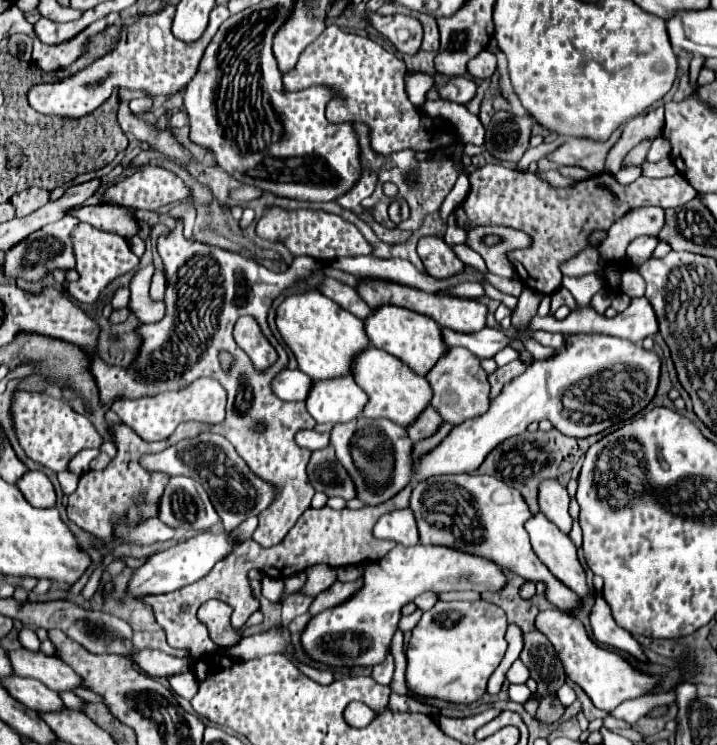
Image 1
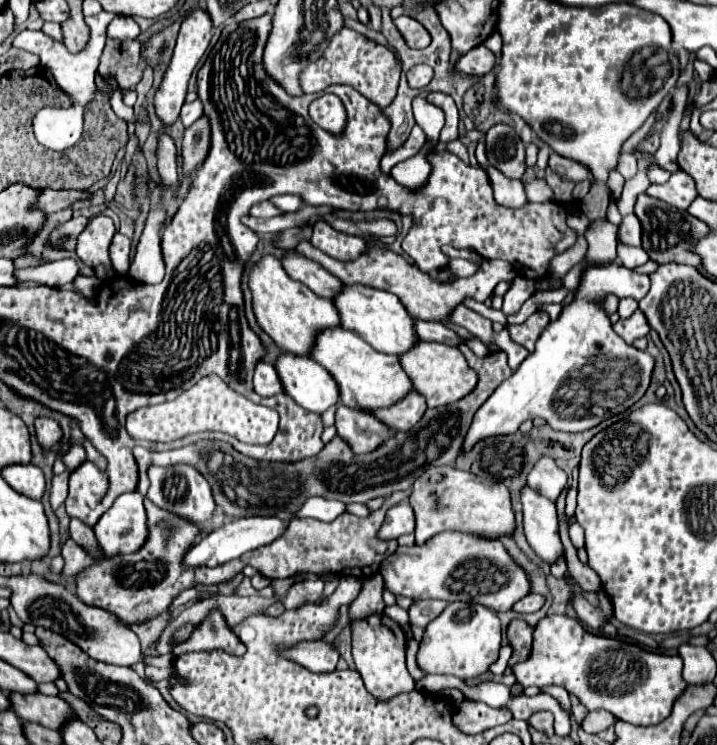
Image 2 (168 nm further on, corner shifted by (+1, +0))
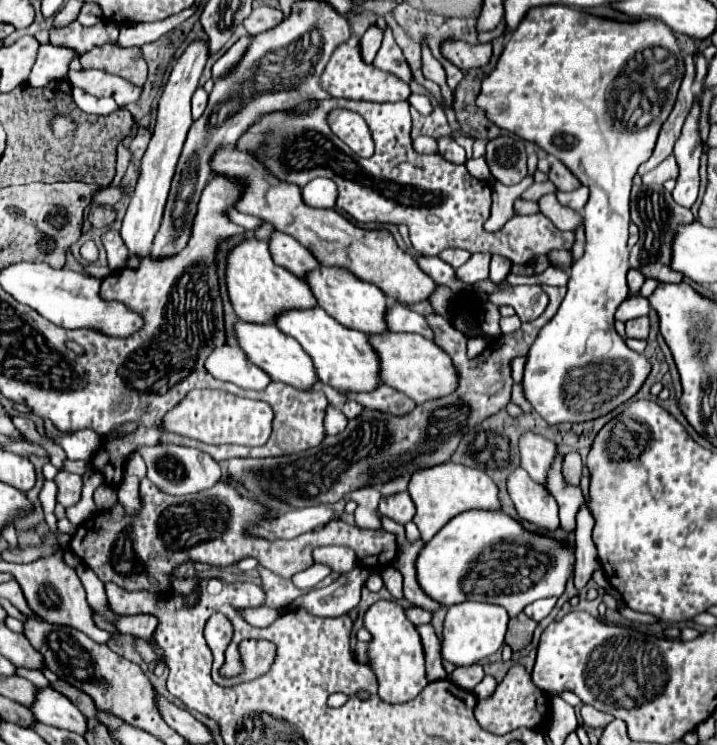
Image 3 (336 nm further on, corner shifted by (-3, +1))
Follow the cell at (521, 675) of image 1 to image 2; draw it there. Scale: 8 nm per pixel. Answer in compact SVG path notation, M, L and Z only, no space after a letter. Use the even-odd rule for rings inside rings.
M566 614L546 616L538 622L538 626L534 628L534 644L532 644L530 660L516 664L514 674L522 686L540 686L540 688L550 686L550 684L564 686L570 694L576 694L578 700L588 710L608 710L618 720L630 722L634 726L654 726L654 724L666 720L672 712L674 702L688 688L688 682L682 678L682 658L680 656L648 652L648 650L640 648L638 644L594 634L588 628L584 628L578 618L570 618Z

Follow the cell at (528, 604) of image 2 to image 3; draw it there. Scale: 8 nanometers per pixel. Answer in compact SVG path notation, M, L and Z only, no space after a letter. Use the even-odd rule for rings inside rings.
M556 597L538 599L538 601L530 603L530 605L524 609L524 613L526 613L530 619L534 619L534 621L542 621L542 619L552 611L554 605L556 605Z

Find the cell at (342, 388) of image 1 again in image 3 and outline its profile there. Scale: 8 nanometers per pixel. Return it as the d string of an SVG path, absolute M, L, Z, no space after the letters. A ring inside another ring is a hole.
M240 321L236 325L240 347L250 357L254 365L264 369L274 381L292 385L298 391L308 391L312 385L318 383L318 375L314 373L314 365L310 361L310 355L294 341L292 337L286 337L286 333L278 331L276 325L256 325L256 323L244 323Z

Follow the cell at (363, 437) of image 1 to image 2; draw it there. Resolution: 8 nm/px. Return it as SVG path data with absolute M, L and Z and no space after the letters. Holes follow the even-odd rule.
M338 404L336 428L338 436L346 438L354 446L354 452L358 454L378 448L378 444L382 444L386 438L390 438L390 434L394 434L386 424L378 422L378 418L374 418L370 412L348 408L344 404Z

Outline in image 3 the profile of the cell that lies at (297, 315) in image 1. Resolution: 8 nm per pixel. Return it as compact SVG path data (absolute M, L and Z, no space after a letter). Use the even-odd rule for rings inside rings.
M248 239L242 241L238 247L234 247L228 257L226 283L236 315L242 321L250 323L276 323L276 317L280 317L282 311L318 307L312 289L296 275L292 275L288 269L276 265L268 249L270 249L268 243L260 239Z

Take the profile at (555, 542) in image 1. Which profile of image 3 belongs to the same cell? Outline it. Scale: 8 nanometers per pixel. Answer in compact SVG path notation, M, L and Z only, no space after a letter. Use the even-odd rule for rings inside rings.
M518 467L508 477L508 493L516 505L520 519L542 527L546 533L554 533L560 527L558 503L548 493L548 489L532 481L524 469Z

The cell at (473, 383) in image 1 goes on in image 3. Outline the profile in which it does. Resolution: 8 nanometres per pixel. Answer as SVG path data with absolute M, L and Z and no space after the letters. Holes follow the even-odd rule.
M382 333L368 339L380 355L380 379L386 385L406 393L416 403L446 397L458 389L458 373L454 363L450 361L448 353L442 351L434 341L418 333Z

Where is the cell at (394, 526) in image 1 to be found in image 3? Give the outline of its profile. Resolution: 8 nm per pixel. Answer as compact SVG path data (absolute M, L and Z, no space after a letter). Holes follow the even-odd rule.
M406 491L402 493L396 493L392 497L384 497L380 499L380 507L378 507L380 515L386 515L390 517L392 521L400 523L400 525L406 525L414 519L414 501L410 501L410 495Z

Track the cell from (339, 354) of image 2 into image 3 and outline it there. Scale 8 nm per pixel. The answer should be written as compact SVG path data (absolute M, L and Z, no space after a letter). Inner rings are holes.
M320 307L282 313L276 319L276 325L286 335L294 337L302 345L302 349L312 357L318 379L322 383L334 387L340 393L370 393L374 391L374 387L378 387L378 353L374 353L364 333L340 325Z

